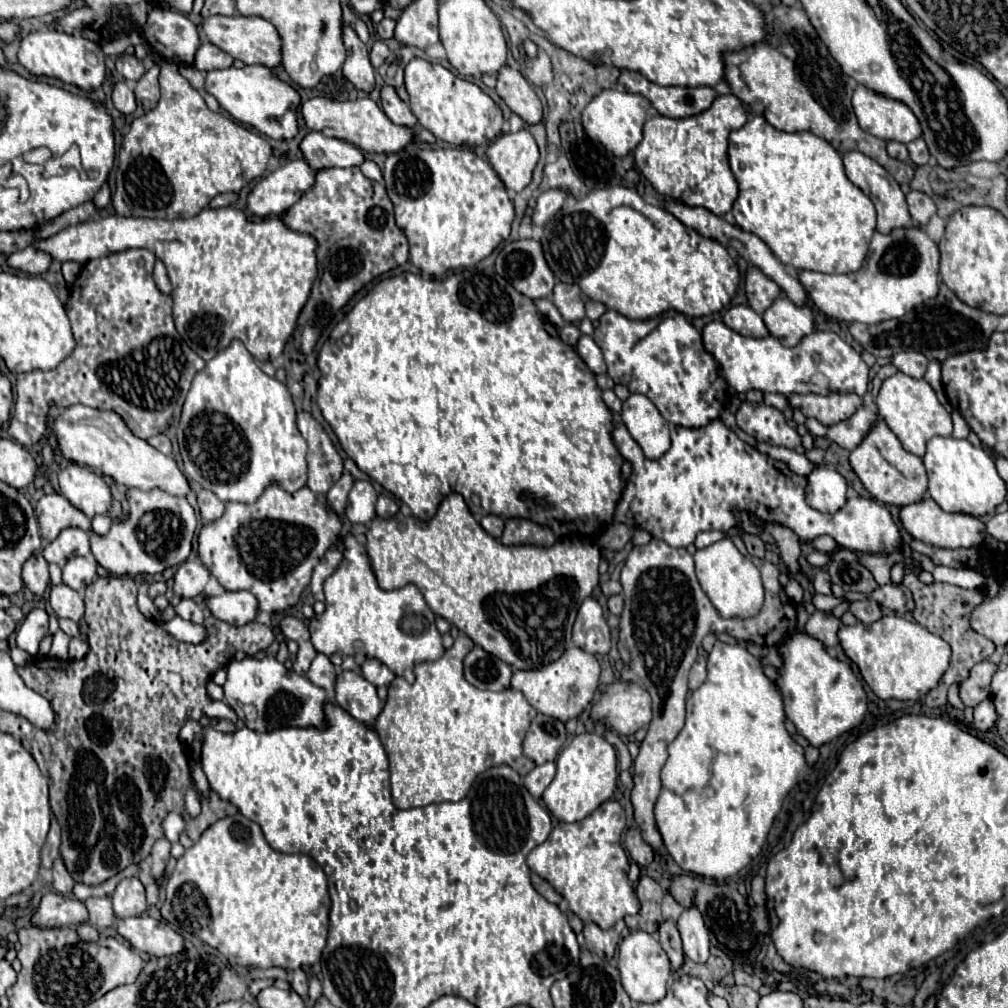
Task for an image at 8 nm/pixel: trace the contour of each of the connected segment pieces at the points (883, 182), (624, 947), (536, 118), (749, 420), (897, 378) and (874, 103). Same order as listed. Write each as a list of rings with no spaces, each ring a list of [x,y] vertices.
[[[848,151],[848,153],[844,153],[842,161],[844,161],[846,177],[872,199],[872,203],[876,207],[876,213],[878,213],[876,229],[880,233],[890,233],[896,227],[910,227],[912,225],[912,217],[908,213],[908,205],[904,201],[904,193],[900,189],[900,185],[896,183],[896,179],[884,167],[880,167],[874,159],[870,159],[868,155],[864,155],[860,151]]]
[[[632,931],[618,947],[618,969],[622,975],[622,987],[636,1003],[656,1003],[664,999],[668,979],[672,973],[672,965],[668,955],[664,953],[662,945],[656,937],[646,931]]]
[[[508,65],[500,69],[496,93],[518,117],[522,117],[524,123],[528,125],[542,123],[542,103],[534,93],[532,85],[518,69],[512,69]]]
[[[744,401],[736,411],[736,425],[756,441],[774,447],[796,449],[800,445],[800,435],[796,433],[796,429],[786,423],[784,415],[778,409],[764,403]]]
[[[898,371],[896,375],[888,377],[882,383],[876,405],[878,405],[878,415],[898,435],[904,449],[918,455],[918,457],[922,457],[926,453],[926,443],[934,435],[942,435],[942,437],[952,435],[950,413],[940,405],[934,389],[924,379],[912,379],[912,377]]]
[[[858,85],[854,91],[852,107],[860,127],[880,139],[910,143],[922,135],[920,123],[908,105],[884,97],[864,85]]]

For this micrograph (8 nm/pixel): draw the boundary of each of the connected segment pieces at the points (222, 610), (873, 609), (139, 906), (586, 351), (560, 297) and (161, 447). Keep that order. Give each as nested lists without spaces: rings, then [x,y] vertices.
[[[224,591],[222,595],[210,597],[206,601],[208,609],[214,617],[230,623],[230,625],[244,625],[258,617],[256,597],[250,591]]]
[[[862,599],[862,601],[852,601],[850,603],[850,611],[852,615],[862,621],[862,623],[874,623],[882,617],[882,611],[880,611],[880,605],[876,601],[870,601],[870,599]]]
[[[138,877],[122,879],[112,893],[112,903],[114,903],[114,913],[120,919],[126,917],[136,917],[146,911],[146,897],[144,897],[144,885],[140,883]]]
[[[582,335],[580,341],[578,341],[578,345],[576,345],[576,351],[578,351],[578,355],[584,359],[584,363],[590,367],[592,373],[596,373],[596,375],[606,373],[604,359],[602,359],[602,351],[600,351],[600,347],[594,343],[592,337]]]
[[[558,283],[554,287],[554,305],[558,307],[558,311],[562,313],[566,323],[578,325],[586,315],[584,315],[584,299],[580,293],[580,287],[576,285],[566,285],[566,283]]]
[[[156,435],[156,437],[148,439],[148,443],[150,443],[152,447],[156,447],[158,451],[162,451],[164,455],[170,455],[170,453],[172,453],[172,445],[170,445],[170,439],[168,439],[166,435]]]

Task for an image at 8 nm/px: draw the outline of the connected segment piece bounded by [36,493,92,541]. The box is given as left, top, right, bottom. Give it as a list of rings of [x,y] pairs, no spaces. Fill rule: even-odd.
[[[60,493],[44,495],[36,505],[36,515],[40,533],[46,541],[56,539],[56,535],[66,527],[78,527],[84,531],[90,531],[92,527],[92,521]]]

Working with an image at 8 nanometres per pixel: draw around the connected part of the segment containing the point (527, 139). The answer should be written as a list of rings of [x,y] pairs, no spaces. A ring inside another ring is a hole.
[[[522,127],[518,133],[500,135],[490,143],[486,157],[506,189],[522,191],[532,181],[532,171],[540,159],[540,151],[530,129]]]

